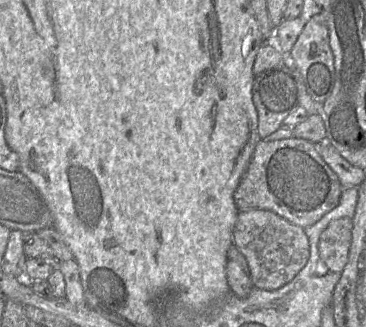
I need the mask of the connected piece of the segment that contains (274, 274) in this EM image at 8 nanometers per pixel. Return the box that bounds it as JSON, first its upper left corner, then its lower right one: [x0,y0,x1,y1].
[233,210,310,290]

